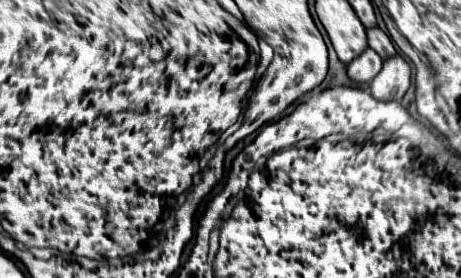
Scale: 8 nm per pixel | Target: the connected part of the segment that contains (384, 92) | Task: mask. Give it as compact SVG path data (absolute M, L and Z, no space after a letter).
M396 54L384 60L380 74L370 82L370 92L378 100L402 100L410 88L410 66Z

